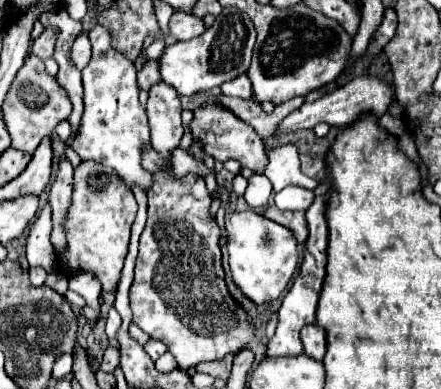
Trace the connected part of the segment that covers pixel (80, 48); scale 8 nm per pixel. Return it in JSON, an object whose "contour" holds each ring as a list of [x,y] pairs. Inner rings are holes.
{"contour":[[[79,34],[77,40],[72,45],[71,49],[71,60],[76,63],[76,66],[82,68],[82,70],[87,66],[91,59],[92,45],[87,38],[87,34]]]}

